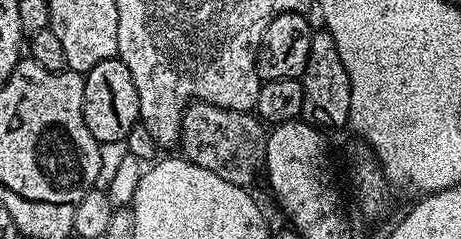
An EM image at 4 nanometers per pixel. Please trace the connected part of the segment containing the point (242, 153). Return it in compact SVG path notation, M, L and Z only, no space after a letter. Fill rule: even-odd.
M192 102L183 109L181 122L181 149L182 155L195 164L200 164L205 170L213 170L225 182L233 182L244 186L251 186L255 175L262 173L267 158L267 133L264 121L251 112L234 112L228 108L218 108L212 104Z

